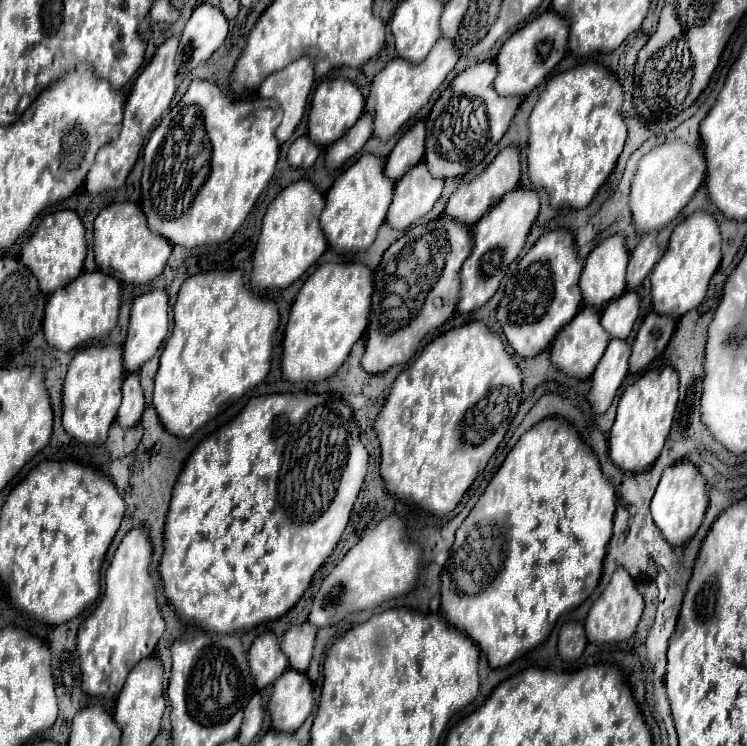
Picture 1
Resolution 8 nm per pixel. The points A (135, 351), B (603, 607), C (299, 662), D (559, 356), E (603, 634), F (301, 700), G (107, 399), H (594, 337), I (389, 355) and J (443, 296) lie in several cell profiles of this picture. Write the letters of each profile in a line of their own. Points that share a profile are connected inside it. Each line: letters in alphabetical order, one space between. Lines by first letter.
A
B E
C
D H
F
G
I J

